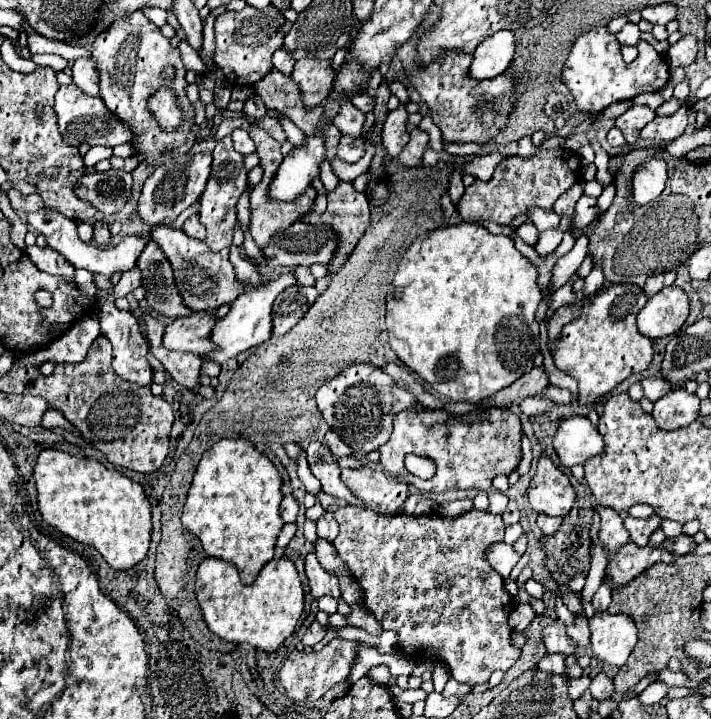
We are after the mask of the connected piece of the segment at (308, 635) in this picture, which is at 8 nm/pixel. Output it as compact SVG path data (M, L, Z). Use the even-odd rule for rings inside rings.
M313 622L313 624L309 626L309 630L305 632L305 636L303 636L303 644L305 644L305 646L315 646L315 644L319 644L319 642L323 640L325 632L327 632L327 630L325 630L319 622Z

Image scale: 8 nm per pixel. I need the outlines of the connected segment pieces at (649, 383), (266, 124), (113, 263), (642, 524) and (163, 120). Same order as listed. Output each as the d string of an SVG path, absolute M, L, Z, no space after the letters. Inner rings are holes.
M661 376L643 378L641 384L643 384L643 390L645 390L645 396L647 396L651 402L659 400L659 398L665 396L667 392L671 392L671 388L673 388L673 386L671 386L667 380L663 380Z
M266 115L253 124L257 124L260 128L267 130L267 132L269 132L269 134L280 143L283 143L285 140L287 140L285 132L283 131L280 123L274 118L270 118Z
M41 208L39 212L33 212L33 214L27 214L27 222L31 224L31 228L37 232L37 234L43 234L47 238L47 244L57 250L59 254L63 254L75 268L85 268L85 270L91 270L91 272L99 272L99 274L105 274L105 276L113 276L113 274L121 274L121 272L127 272L131 268L135 268L137 264L137 258L141 256L141 252L145 250L147 242L149 242L150 233L147 234L131 234L131 236L123 236L119 240L117 246L109 246L109 248L97 248L93 244L85 244L79 240L77 236L77 224L69 218L63 218L63 214L55 214L55 210L45 210Z
M627 516L625 520L625 528L629 530L631 534L631 540L637 544L637 546L647 546L649 542L649 536L661 526L661 518L659 516L649 516L647 520L641 520L641 518L633 518L633 516Z
M161 90L159 94L155 94L155 98L151 98L149 102L149 108L165 132L173 132L179 126L181 112L177 106L177 98L175 94L171 94L171 90Z

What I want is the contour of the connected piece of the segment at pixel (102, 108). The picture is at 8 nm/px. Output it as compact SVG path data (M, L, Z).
M75 84L71 86L61 86L57 96L55 96L55 112L59 118L59 130L63 134L63 140L71 146L79 146L83 142L95 146L109 146L115 148L117 144L127 144L135 140L135 134L131 130L131 126L127 126L125 122L121 122L99 96L87 96L83 94Z

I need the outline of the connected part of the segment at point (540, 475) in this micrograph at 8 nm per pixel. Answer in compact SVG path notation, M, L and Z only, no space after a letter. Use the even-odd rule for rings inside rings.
M543 454L535 478L529 486L529 504L535 512L547 516L565 516L575 502L575 490L569 478Z

